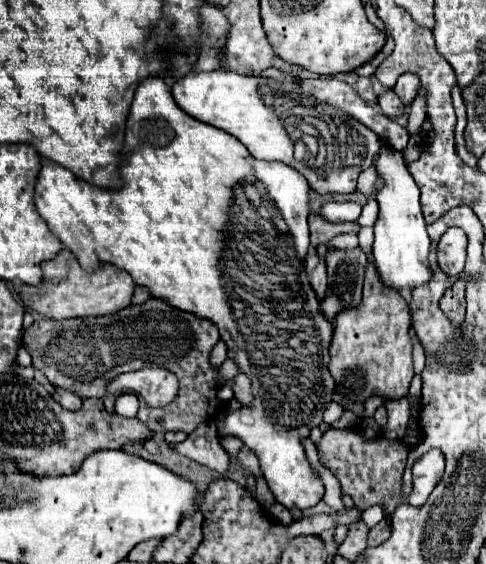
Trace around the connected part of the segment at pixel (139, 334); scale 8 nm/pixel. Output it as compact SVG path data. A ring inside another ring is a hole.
M149 298L147 302L139 306L127 306L115 314L107 316L93 316L93 318L73 318L73 320L51 320L51 318L37 318L29 330L23 332L23 346L29 348L29 354L33 358L33 366L47 376L47 380L55 388L65 388L81 398L101 398L105 402L107 412L113 412L115 396L107 392L107 384L117 378L121 372L141 370L147 366L171 370L179 378L179 394L173 402L161 408L151 408L143 404L139 408L137 418L149 426L151 432L169 432L169 430L183 430L191 434L201 422L209 422L219 412L219 398L217 398L217 386L219 376L217 368L209 364L209 354L213 346L219 342L219 332L209 320L201 320L189 312L181 312L157 298Z

